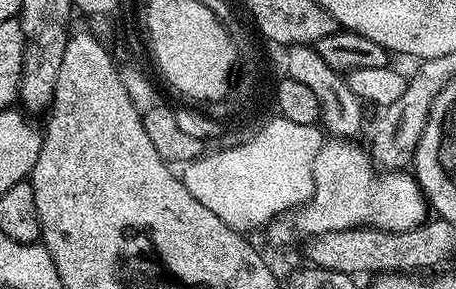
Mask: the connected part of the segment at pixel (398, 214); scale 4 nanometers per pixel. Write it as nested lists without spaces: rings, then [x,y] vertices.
[[[331,138],[322,143],[312,163],[313,196],[308,205],[276,216],[266,227],[275,246],[289,246],[321,233],[369,227],[387,232],[403,232],[424,223],[429,214],[428,200],[416,177],[408,171],[385,172],[375,178],[376,167],[368,151],[347,138]]]

